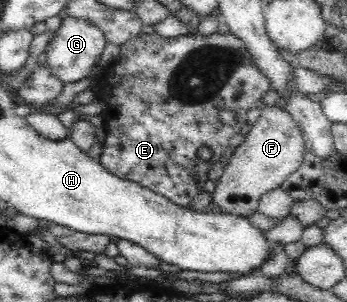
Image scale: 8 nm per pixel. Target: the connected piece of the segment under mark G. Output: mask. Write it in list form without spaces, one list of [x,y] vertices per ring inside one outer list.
[[[68,16],[62,19],[59,28],[55,30],[46,45],[44,51],[47,58],[46,65],[50,72],[64,84],[78,82],[83,78],[90,79],[99,74],[98,63],[106,43],[105,33],[101,28],[98,28],[97,24]]]

